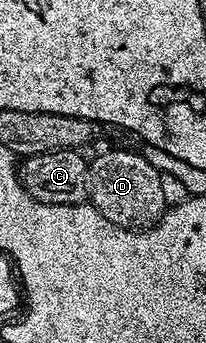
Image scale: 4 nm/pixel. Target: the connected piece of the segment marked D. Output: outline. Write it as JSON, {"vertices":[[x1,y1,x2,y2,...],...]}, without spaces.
{"vertices":[[115,148,112,152,99,152,95,157,90,157,87,165,87,195,94,211,105,214,109,222,122,228,142,230,154,225,168,207,165,194,161,191,161,175,157,169,144,158,142,151,126,152,123,148]]}

